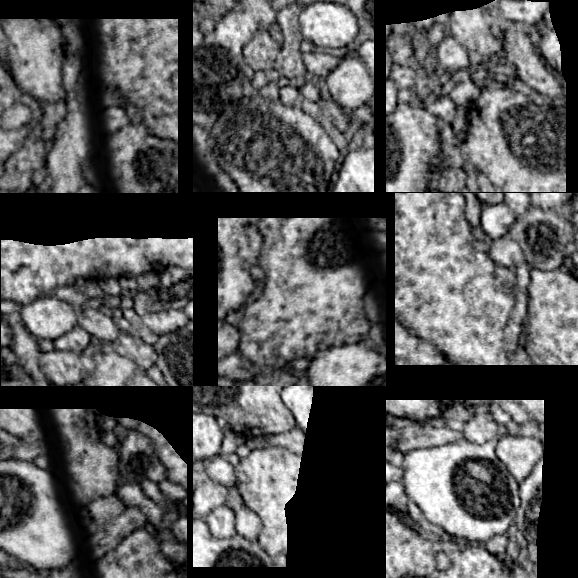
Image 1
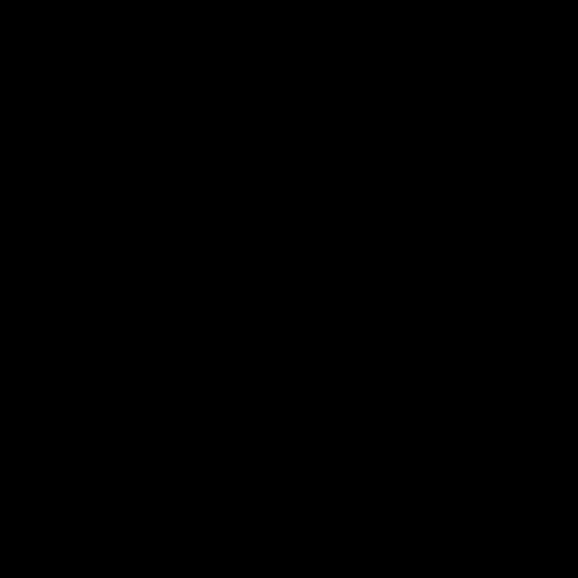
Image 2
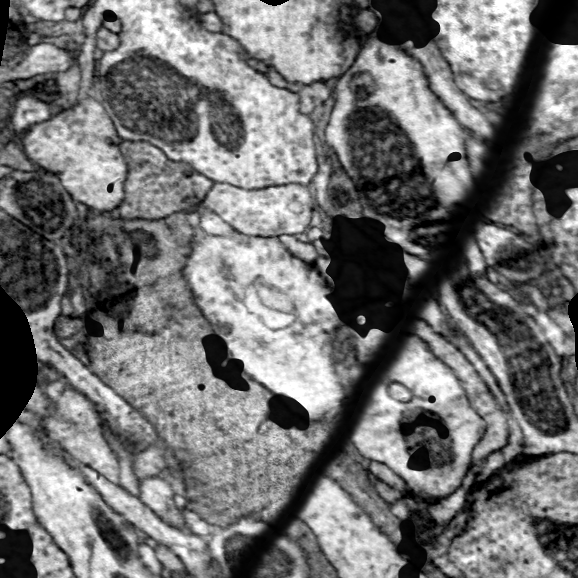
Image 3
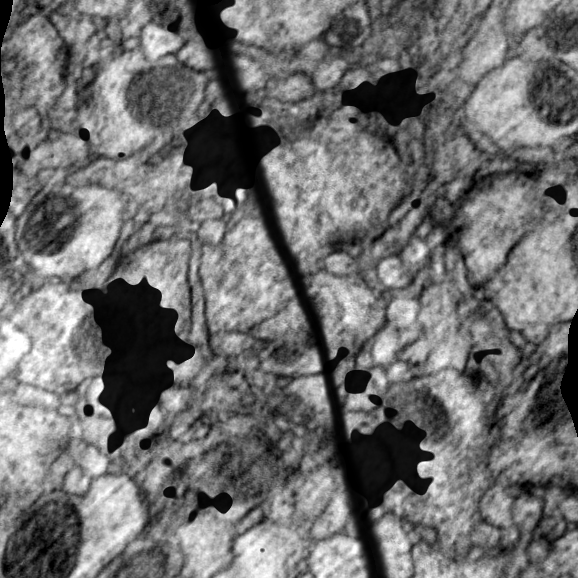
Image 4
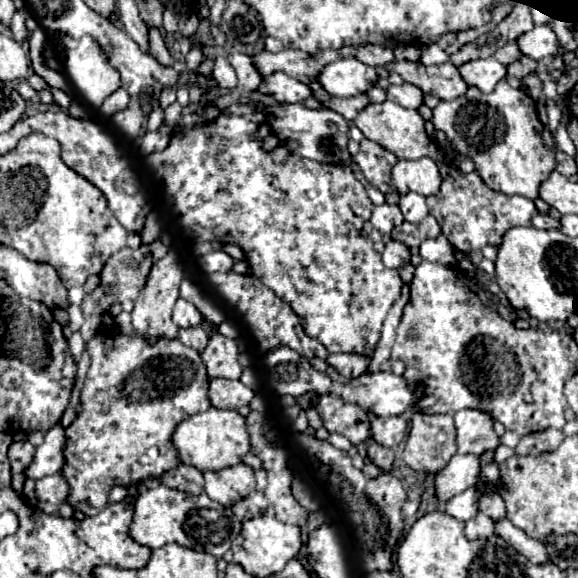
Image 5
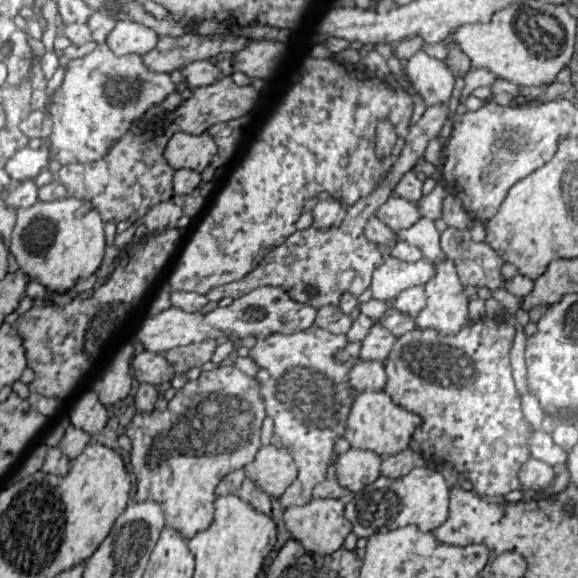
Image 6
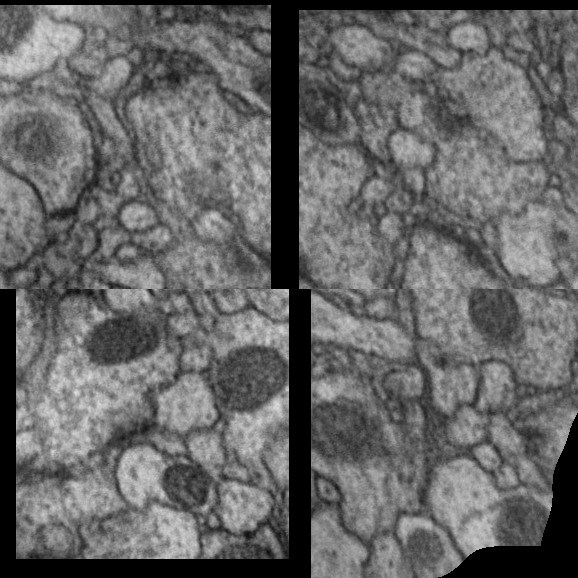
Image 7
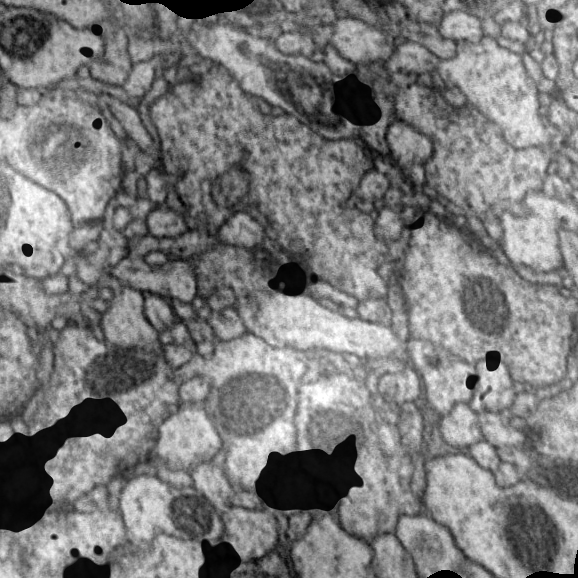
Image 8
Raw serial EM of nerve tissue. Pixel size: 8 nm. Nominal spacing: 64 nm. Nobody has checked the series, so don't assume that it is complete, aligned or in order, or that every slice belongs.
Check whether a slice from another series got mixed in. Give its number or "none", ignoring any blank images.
3

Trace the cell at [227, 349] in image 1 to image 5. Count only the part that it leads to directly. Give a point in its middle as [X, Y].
[49, 460]

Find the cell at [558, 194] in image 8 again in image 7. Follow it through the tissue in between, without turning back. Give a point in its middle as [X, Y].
[552, 196]

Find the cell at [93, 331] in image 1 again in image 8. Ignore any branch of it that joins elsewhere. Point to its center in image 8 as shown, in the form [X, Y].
[413, 58]

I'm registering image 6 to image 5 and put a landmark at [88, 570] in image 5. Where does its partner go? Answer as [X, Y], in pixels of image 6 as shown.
[489, 552]

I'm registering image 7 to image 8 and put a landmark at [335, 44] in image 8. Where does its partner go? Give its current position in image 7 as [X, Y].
[341, 50]

